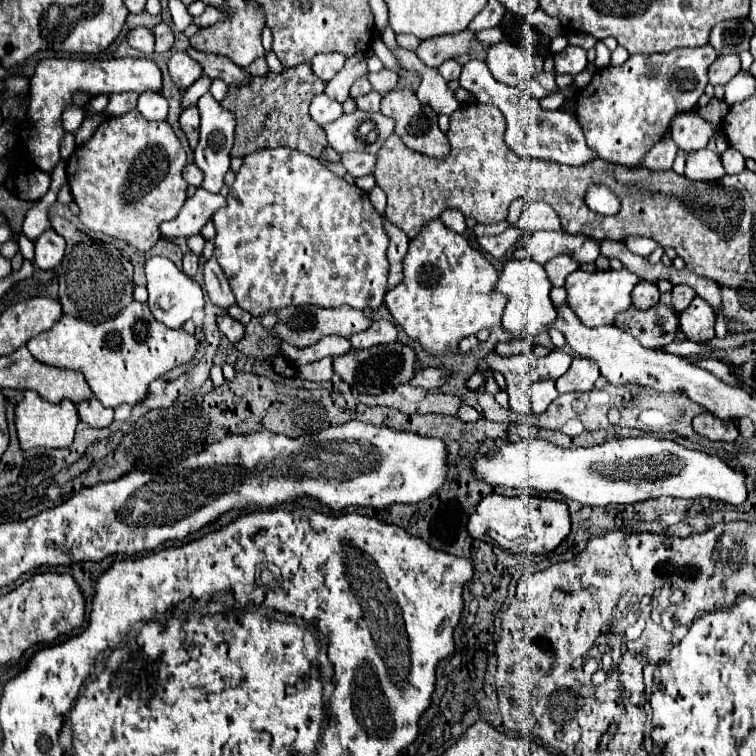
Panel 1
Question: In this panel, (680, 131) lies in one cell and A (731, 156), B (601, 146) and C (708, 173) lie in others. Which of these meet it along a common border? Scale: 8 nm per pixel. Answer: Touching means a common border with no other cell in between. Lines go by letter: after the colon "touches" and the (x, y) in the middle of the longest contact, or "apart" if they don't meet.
A: apart
B: touches (677, 116)
C: touches (697, 150)

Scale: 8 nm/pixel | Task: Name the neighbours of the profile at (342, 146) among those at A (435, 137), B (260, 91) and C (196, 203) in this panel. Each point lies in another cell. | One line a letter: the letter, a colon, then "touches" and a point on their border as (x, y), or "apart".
A: touches (390, 118)
B: touches (327, 142)
C: apart

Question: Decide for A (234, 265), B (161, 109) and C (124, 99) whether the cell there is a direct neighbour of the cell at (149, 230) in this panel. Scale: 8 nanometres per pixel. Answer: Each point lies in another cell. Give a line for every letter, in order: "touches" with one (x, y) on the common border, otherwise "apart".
A: apart
B: touches (149, 118)
C: touches (121, 114)

